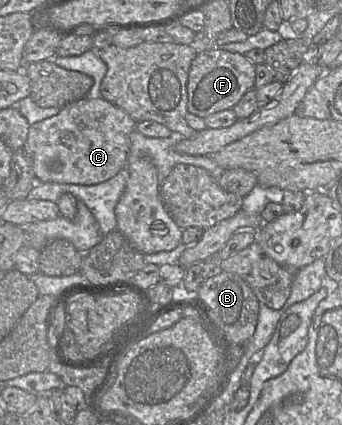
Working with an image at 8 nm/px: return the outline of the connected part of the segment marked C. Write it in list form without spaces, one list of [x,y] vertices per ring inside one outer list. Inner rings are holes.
[[[88,96],[69,103],[55,116],[30,125],[23,149],[33,160],[37,183],[95,185],[126,168],[130,134],[136,122],[104,98]]]

